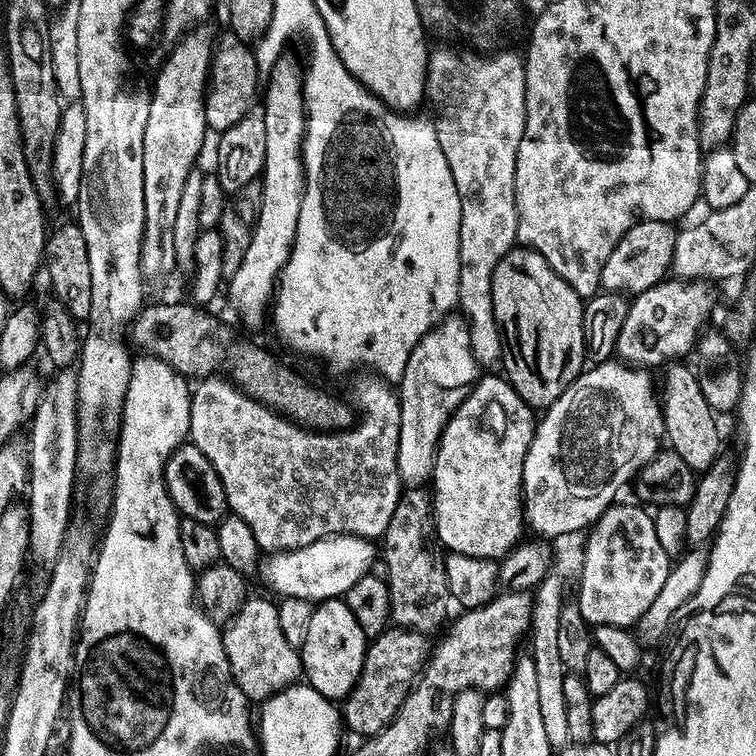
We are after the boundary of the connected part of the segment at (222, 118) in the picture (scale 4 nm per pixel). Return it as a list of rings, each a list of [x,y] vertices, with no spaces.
[[[230,30],[224,32],[213,45],[209,86],[204,101],[208,129],[216,134],[224,133],[249,115],[255,109],[255,102],[257,105],[262,88],[262,70],[251,45],[238,39]]]

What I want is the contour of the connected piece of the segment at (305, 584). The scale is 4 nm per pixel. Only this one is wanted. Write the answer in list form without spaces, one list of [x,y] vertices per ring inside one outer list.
[[[327,536],[293,552],[271,553],[259,565],[258,576],[280,598],[313,602],[335,600],[347,594],[350,586],[358,582],[358,578],[369,575],[373,571],[372,563],[375,560],[377,563],[378,548],[373,541],[363,540],[360,536]]]

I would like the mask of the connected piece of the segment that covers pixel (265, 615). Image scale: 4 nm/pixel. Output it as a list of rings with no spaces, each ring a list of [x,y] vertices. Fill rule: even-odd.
[[[253,595],[248,598],[237,611],[236,616],[226,624],[222,635],[232,676],[236,679],[236,684],[242,690],[242,694],[248,697],[249,701],[266,701],[272,695],[278,694],[301,679],[302,665],[299,651],[294,646],[290,646],[290,642],[286,642],[286,637],[282,635],[282,626],[278,623],[278,607],[275,603],[271,604],[270,601],[263,600],[260,596],[254,597]]]

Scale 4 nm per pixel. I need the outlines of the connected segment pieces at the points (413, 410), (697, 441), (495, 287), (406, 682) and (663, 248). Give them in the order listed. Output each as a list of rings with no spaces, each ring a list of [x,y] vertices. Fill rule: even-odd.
[[[452,314],[431,328],[410,354],[410,362],[399,373],[400,425],[398,426],[398,474],[400,483],[411,490],[432,479],[436,448],[446,422],[472,393],[482,375],[482,365],[472,353],[468,321]]]
[[[672,362],[664,370],[664,388],[662,384],[659,397],[660,409],[664,415],[667,447],[676,452],[678,458],[682,458],[682,462],[686,462],[686,466],[690,466],[693,472],[703,474],[721,459],[720,428],[716,425],[717,413],[713,412],[712,407],[706,402],[706,394],[702,394],[700,377],[693,369],[691,372],[684,362]]]
[[[516,246],[499,260],[491,282],[494,298],[495,320],[499,324],[501,343],[504,349],[502,366],[505,377],[530,407],[546,410],[585,371],[586,345],[584,342],[585,301],[546,262],[542,254],[532,248]]]
[[[392,626],[369,643],[362,674],[342,704],[342,719],[348,732],[357,732],[360,738],[376,736],[395,718],[408,691],[428,663],[428,640],[423,632],[410,632],[407,628]]]
[[[638,220],[614,246],[610,258],[606,258],[606,266],[602,266],[601,289],[605,292],[621,294],[637,294],[650,290],[669,275],[677,229],[666,220]]]

